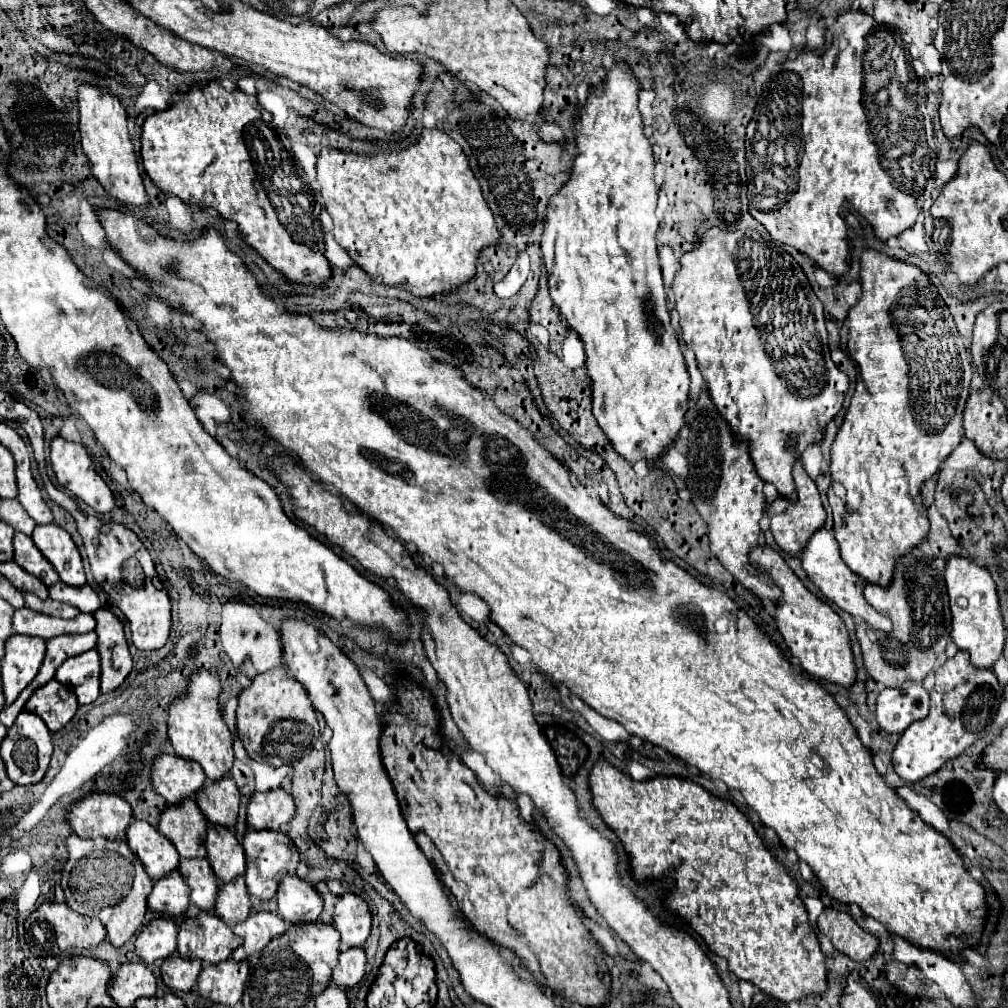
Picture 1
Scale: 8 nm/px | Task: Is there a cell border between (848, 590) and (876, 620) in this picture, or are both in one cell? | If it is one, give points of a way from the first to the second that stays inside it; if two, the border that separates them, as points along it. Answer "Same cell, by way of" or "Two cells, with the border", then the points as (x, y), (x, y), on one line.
Same cell, by way of (860, 608)

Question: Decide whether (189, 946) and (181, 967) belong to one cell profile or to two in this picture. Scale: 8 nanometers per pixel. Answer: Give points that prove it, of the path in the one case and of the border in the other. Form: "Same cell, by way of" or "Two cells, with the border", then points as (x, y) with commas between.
Two cells, with the border (177, 952), (181, 955), (181, 958), (198, 958), (198, 961), (204, 961), (205, 964)

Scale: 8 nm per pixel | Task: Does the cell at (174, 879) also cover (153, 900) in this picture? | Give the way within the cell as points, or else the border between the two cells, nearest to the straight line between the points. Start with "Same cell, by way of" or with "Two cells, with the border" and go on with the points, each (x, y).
Same cell, by way of (160, 888)

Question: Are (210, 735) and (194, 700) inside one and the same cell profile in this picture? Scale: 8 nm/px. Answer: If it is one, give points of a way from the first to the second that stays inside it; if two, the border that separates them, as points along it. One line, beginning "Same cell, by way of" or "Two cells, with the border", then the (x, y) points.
Same cell, by way of (202, 708)

